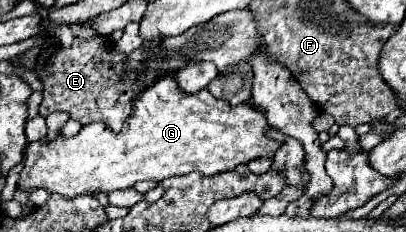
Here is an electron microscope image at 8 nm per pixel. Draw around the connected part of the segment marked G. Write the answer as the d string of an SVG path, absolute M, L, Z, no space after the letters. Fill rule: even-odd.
M169 74L169 76L161 76L161 78L157 78L151 86L147 86L143 92L139 92L139 96L135 96L131 116L125 120L125 124L123 124L121 132L113 132L113 130L111 130L111 128L107 128L105 124L95 122L95 124L83 126L83 128L79 130L79 134L77 134L77 136L71 136L71 138L57 136L57 138L55 138L55 140L51 140L51 142L45 142L45 140L31 142L31 144L25 148L25 164L23 164L21 178L19 178L17 186L19 186L19 188L23 188L23 190L43 186L43 188L47 188L49 192L57 192L57 194L61 194L61 196L65 196L65 198L75 198L75 196L81 196L81 194L93 194L93 192L97 192L97 190L101 190L101 192L123 190L123 188L133 186L137 180L153 180L153 182L161 182L161 180L165 180L165 178L169 178L169 176L185 176L185 174L191 174L191 172L201 172L203 176L213 176L213 174L219 174L219 172L233 170L233 168L235 168L235 166L239 166L239 164L249 164L249 162L251 162L251 160L255 160L255 158L273 158L273 156L275 156L275 152L279 150L279 142L267 136L267 130L271 130L271 128L273 128L273 126L269 126L269 124L267 124L267 120L265 120L265 112L263 112L261 108L251 106L251 104L247 104L247 102L243 102L243 104L239 104L239 106L231 106L227 100L219 100L219 98L215 98L207 88L199 90L197 94L187 94L187 92L183 92L183 90L179 88L179 84L177 84L175 76L171 76L171 74Z

